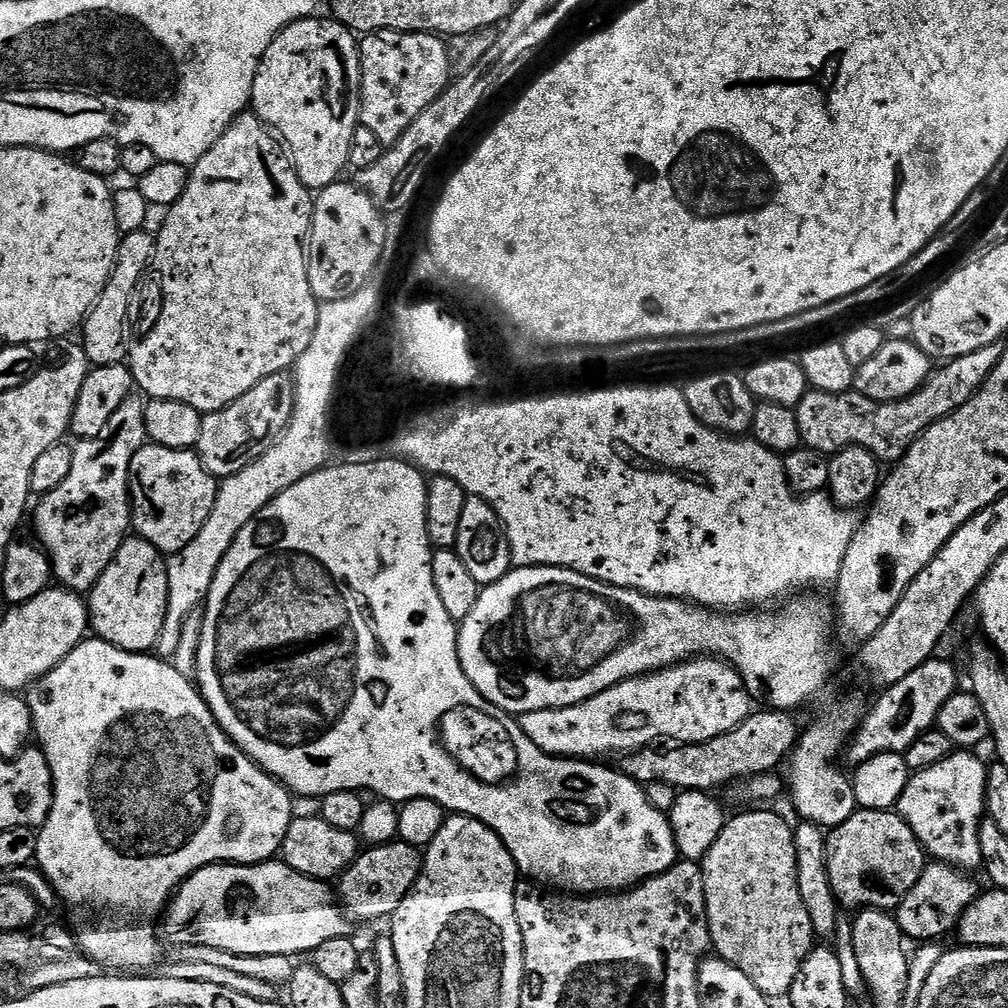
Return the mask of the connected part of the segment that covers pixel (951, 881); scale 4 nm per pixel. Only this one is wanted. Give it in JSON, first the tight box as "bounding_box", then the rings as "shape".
{"bounding_box":[894,862,978,941],"shape":[[[932,862],[925,867],[914,890],[906,894],[906,898],[894,912],[898,926],[909,941],[936,940],[959,925],[964,912],[978,895],[978,887],[976,888],[975,882],[968,876],[971,875],[943,862]]]}

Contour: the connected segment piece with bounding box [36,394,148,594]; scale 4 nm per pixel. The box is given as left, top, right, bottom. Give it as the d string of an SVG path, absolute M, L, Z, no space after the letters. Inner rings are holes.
M139 395L128 396L126 402L118 406L114 418L106 422L106 430L102 430L102 434L89 440L80 440L74 447L74 467L70 469L66 482L62 482L62 486L58 486L52 492L43 493L41 500L44 501L36 508L36 532L40 535L39 543L52 561L55 579L63 587L71 588L73 592L91 593L92 587L96 585L98 578L102 578L106 566L110 566L121 544L129 535L132 506L128 471L134 454L138 454L138 450L144 447L148 440L144 406L145 401Z

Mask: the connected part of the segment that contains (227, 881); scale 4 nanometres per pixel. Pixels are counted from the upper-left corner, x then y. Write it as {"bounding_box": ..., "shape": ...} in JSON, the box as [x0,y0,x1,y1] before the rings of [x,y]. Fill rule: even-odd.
{"bounding_box":[163,862,349,958],"shape":[[[221,862],[218,864],[207,864],[204,868],[199,868],[194,875],[189,876],[187,880],[184,881],[183,884],[180,885],[179,888],[176,889],[174,895],[171,897],[170,903],[167,905],[166,911],[163,913],[164,916],[164,932],[169,936],[168,940],[173,944],[193,944],[194,946],[208,946],[208,947],[216,947],[220,951],[228,951],[230,954],[234,954],[236,956],[258,956],[258,955],[284,955],[291,958],[298,957],[299,952],[304,952],[304,954],[311,954],[315,948],[318,946],[322,946],[322,942],[326,942],[330,938],[334,938],[335,936],[343,936],[349,930],[348,924],[349,921],[347,919],[340,920],[340,916],[338,913],[332,909],[332,896],[334,900],[334,892],[328,889],[329,885],[322,880],[315,880],[314,878],[310,878],[309,876],[304,876],[298,870],[294,870],[290,867],[289,864],[283,862],[265,862],[263,864],[234,864],[231,862]]]}

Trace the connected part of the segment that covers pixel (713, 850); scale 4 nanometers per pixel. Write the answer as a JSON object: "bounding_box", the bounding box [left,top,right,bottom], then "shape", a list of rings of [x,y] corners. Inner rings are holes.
{"bounding_box":[702,810,814,998],"shape":[[[744,810],[741,811],[744,812],[741,816],[736,816],[733,820],[731,817],[725,823],[722,834],[718,834],[718,842],[714,842],[714,846],[710,846],[710,850],[704,855],[702,867],[704,869],[704,893],[706,894],[706,906],[708,907],[708,929],[712,935],[712,948],[715,955],[728,964],[732,964],[738,970],[742,970],[742,974],[746,974],[746,978],[750,978],[750,982],[754,982],[754,986],[758,986],[758,990],[762,990],[764,996],[777,998],[776,996],[787,997],[791,993],[794,978],[798,978],[798,970],[802,966],[802,962],[814,947],[814,933],[810,922],[810,914],[806,914],[806,906],[802,906],[802,894],[798,890],[793,825],[791,823],[788,825],[776,812],[764,811],[768,810]]]}

